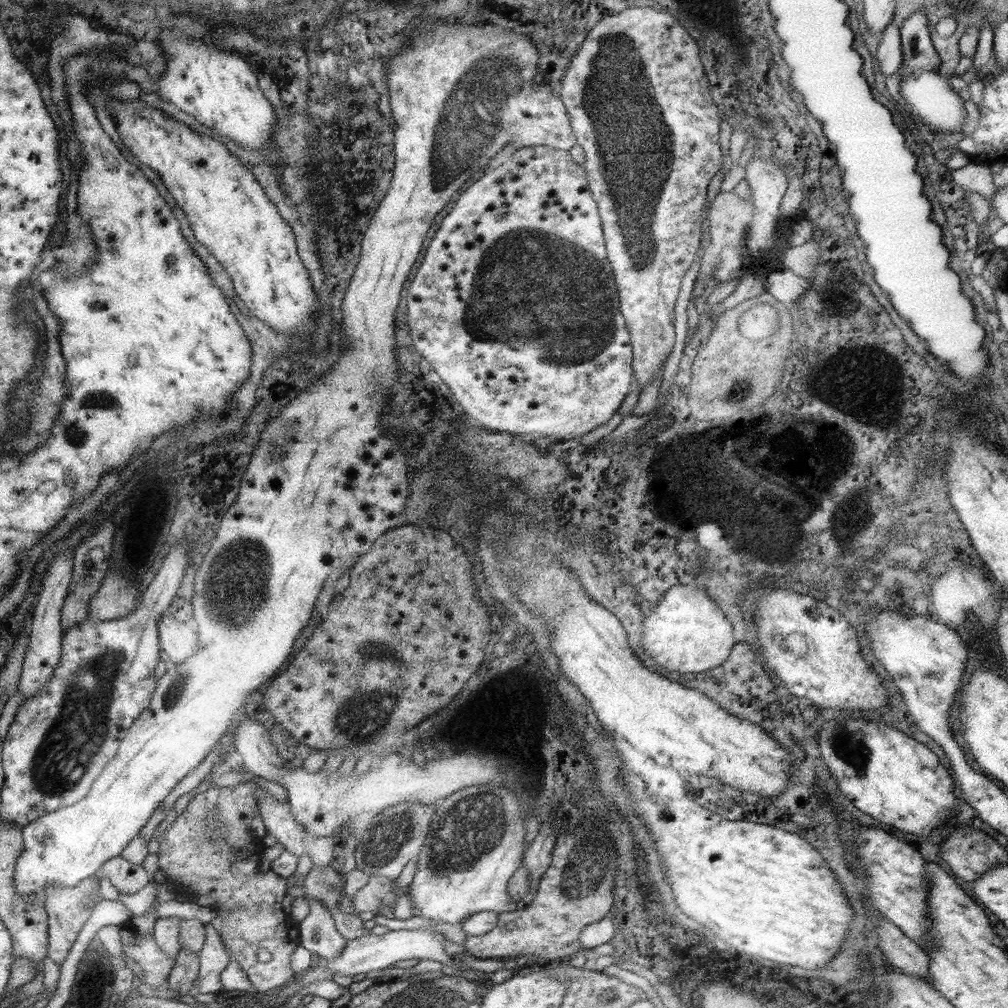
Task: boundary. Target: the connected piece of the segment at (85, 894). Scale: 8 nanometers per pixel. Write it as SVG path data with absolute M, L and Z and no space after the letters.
M91 874L83 880L79 880L75 886L57 886L51 884L43 888L43 906L47 915L47 954L59 967L63 958L67 956L71 944L77 939L83 924L87 921L91 909L95 903L103 900L99 890L99 874Z

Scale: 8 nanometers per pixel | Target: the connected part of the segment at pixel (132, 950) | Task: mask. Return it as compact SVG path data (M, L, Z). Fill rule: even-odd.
M133 926L132 930L135 940L133 944L121 944L123 955L139 964L147 986L151 988L164 986L163 980L170 974L174 961L163 954L163 950L157 946L151 935L139 935Z

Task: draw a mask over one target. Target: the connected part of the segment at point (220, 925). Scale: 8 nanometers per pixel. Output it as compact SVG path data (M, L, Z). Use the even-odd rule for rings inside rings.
M250 781L241 782L231 788L210 787L203 793L191 796L187 806L177 814L164 834L157 838L157 858L158 868L167 874L165 881L170 881L177 893L189 894L191 901L197 896L207 896L213 900L212 908L216 916L210 921L212 928L219 934L230 957L239 964L251 986L260 994L266 994L285 985L294 977L290 956L299 945L299 938L298 925L281 909L281 900L287 892L285 879L271 870L259 871L260 857L265 846L249 828L251 818L260 814L254 796L255 790L256 784ZM259 948L265 948L271 954L268 961L258 960Z

